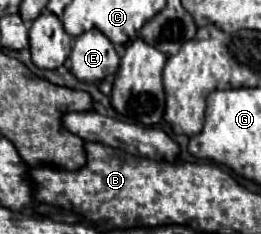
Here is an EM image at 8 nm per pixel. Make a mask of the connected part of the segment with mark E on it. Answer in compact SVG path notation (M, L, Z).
M98 30L76 38L70 54L70 72L84 82L100 82L118 70L120 58L112 42Z

